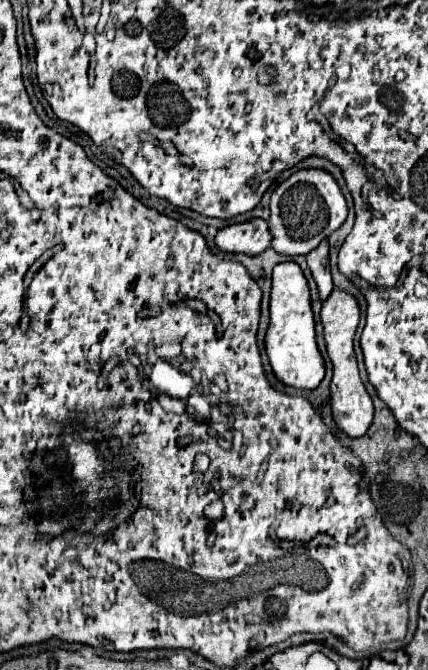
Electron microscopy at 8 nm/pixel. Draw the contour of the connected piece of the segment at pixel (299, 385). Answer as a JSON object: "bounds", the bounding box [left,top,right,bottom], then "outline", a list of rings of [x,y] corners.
{"bounds":[266,263,326,389],"outline":[[[278,263],[272,275],[272,297],[270,297],[270,327],[266,333],[266,353],[274,375],[296,389],[316,389],[324,379],[326,367],[322,353],[316,345],[314,313],[310,305],[310,287],[298,263]]]}

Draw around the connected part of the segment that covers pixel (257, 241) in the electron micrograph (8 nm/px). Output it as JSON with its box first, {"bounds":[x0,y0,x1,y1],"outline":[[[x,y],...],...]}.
{"bounds":[216,219,270,255],"outline":[[[252,219],[224,227],[216,235],[216,245],[226,253],[260,255],[270,247],[270,231],[264,219]]]}

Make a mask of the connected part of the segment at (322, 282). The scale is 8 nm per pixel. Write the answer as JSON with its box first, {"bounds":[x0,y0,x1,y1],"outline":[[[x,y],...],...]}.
{"bounds":[306,239,334,301],"outline":[[[322,239],[322,243],[314,251],[310,251],[310,255],[306,255],[306,261],[308,261],[308,267],[312,271],[312,277],[318,283],[320,299],[324,301],[334,289],[330,265],[328,265],[328,239]]]}

